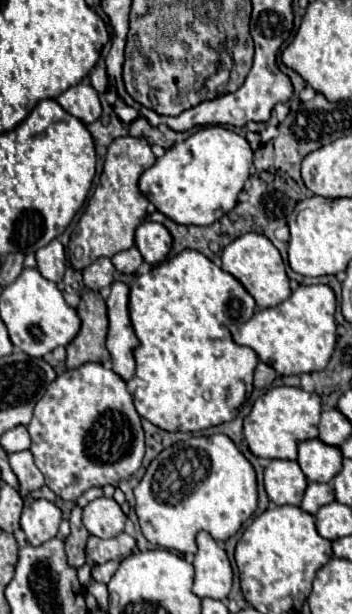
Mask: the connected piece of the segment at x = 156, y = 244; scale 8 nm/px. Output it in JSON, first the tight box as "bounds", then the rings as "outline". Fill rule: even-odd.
{"bounds":[135,222,171,264],"outline":[[[143,222],[135,234],[135,246],[147,264],[159,264],[171,250],[171,234],[163,224]]]}

